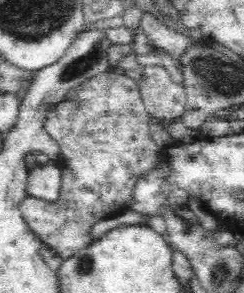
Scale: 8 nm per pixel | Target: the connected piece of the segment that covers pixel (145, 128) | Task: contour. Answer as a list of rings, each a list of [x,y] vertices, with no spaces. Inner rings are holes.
[[[114,69],[93,75],[67,91],[63,100],[51,103],[43,129],[61,147],[58,158],[62,170],[61,194],[54,203],[28,195],[23,199],[21,208],[29,228],[61,258],[67,259],[91,243],[90,229],[95,223],[127,210],[134,186],[140,182],[142,174],[157,166],[161,151],[150,136],[149,121],[138,82],[126,74],[115,73]]]

